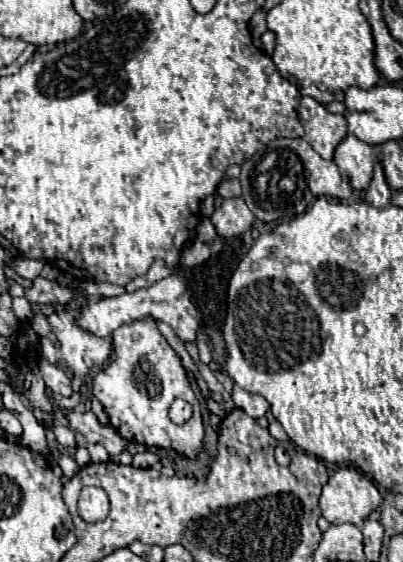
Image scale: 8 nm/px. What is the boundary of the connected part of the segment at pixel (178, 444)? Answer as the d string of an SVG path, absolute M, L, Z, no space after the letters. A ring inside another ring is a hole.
M138 319L114 331L112 359L106 365L106 369L94 373L92 393L102 403L110 419L110 425L126 441L142 443L146 447L174 449L186 457L196 457L196 453L202 449L204 427L198 399L188 383L180 357L160 335L154 319ZM178 397L186 399L194 407L192 419L186 421L182 427L174 425L168 417L170 403Z

